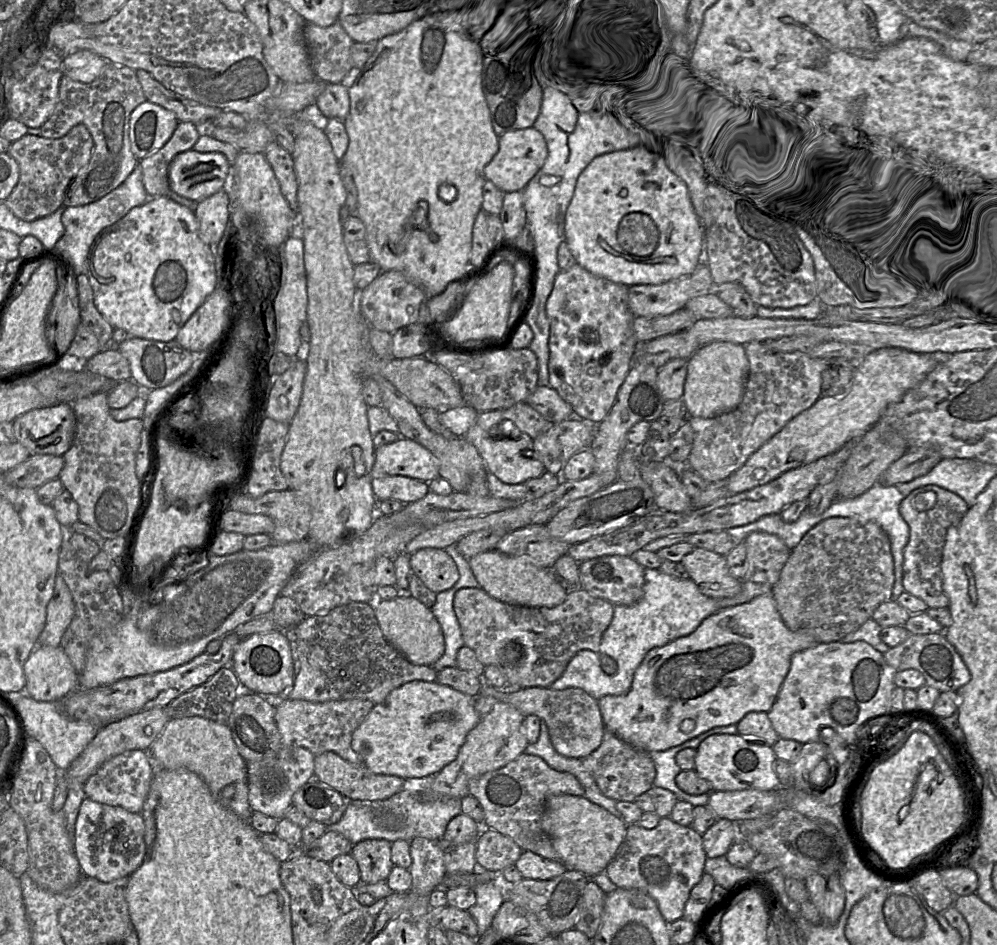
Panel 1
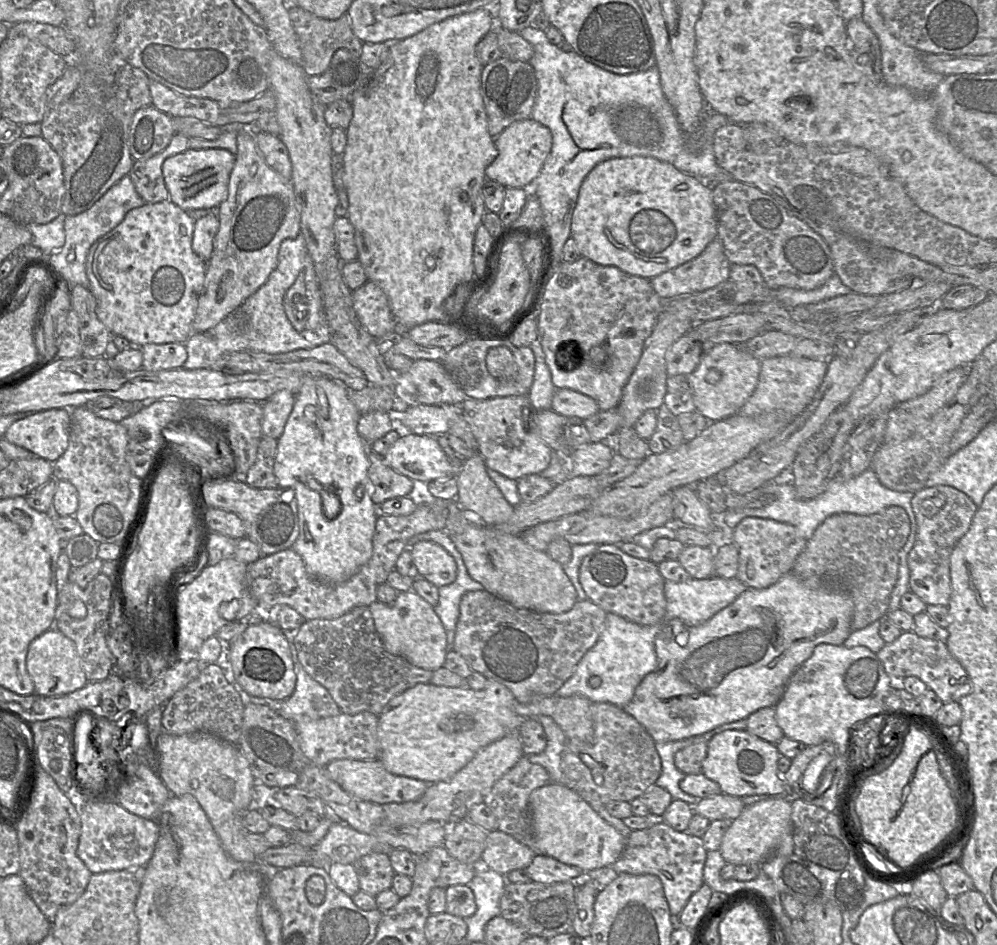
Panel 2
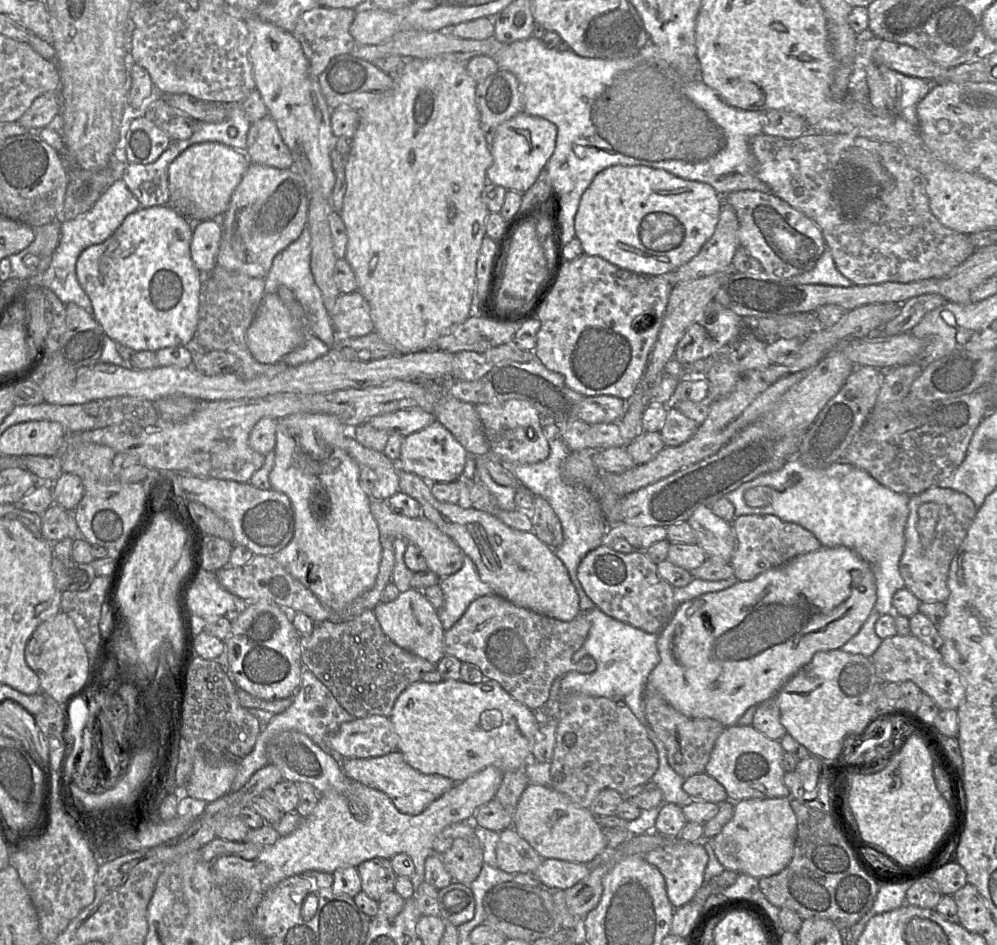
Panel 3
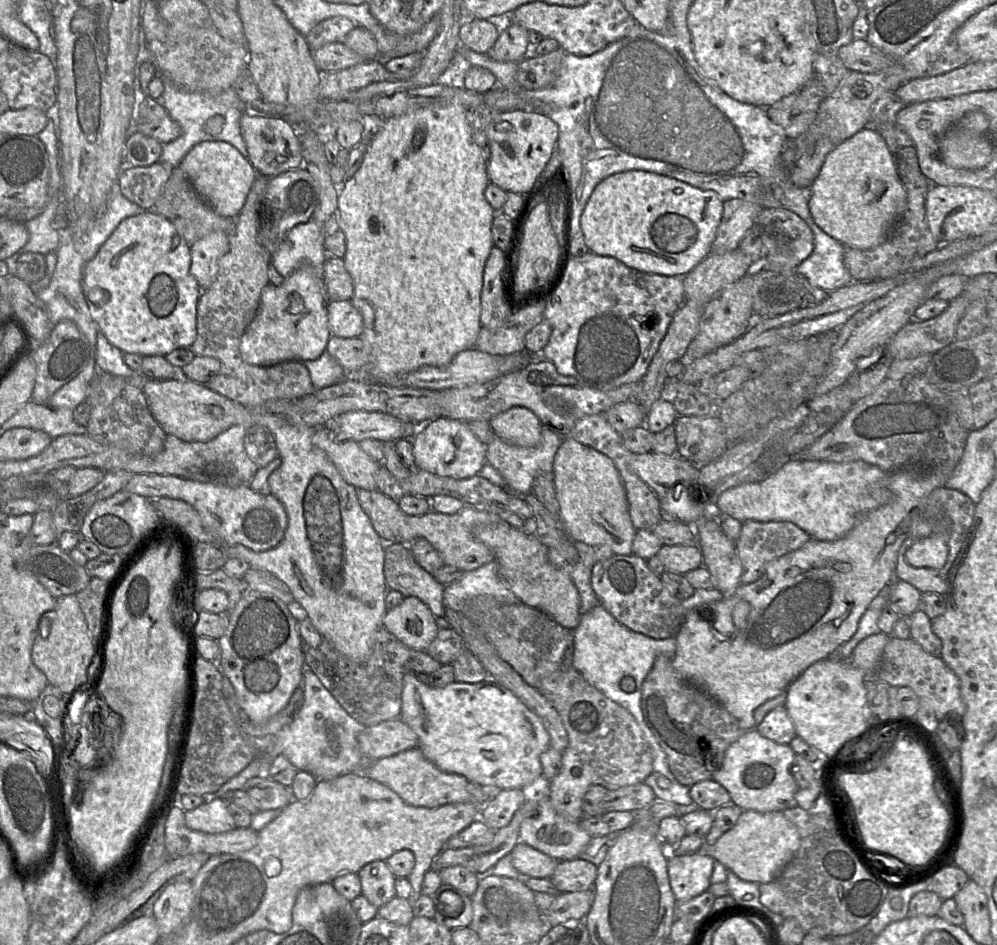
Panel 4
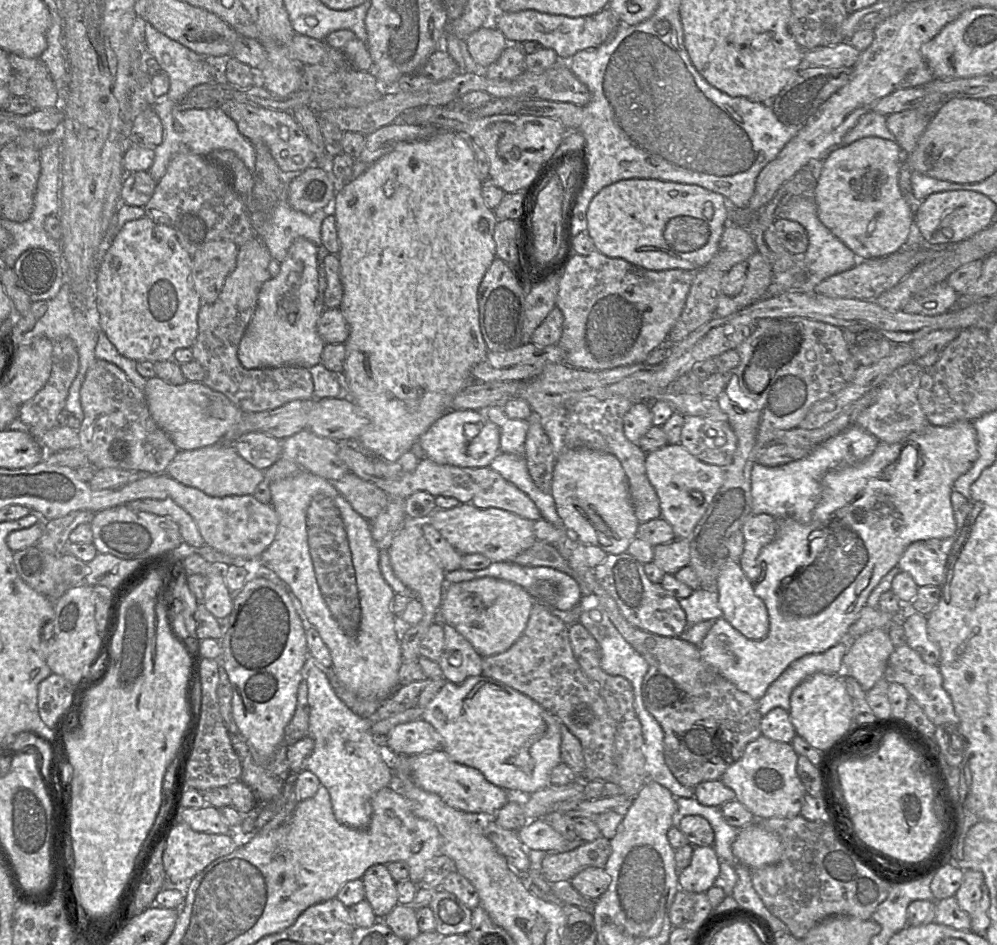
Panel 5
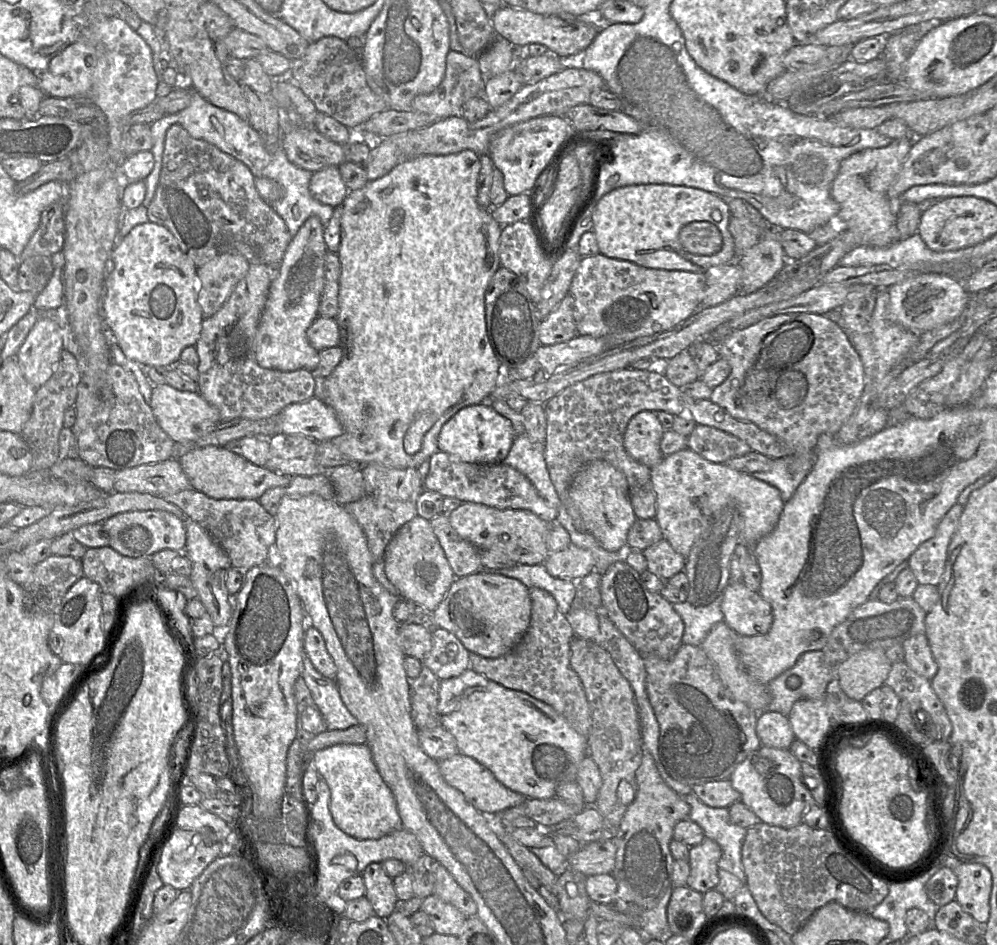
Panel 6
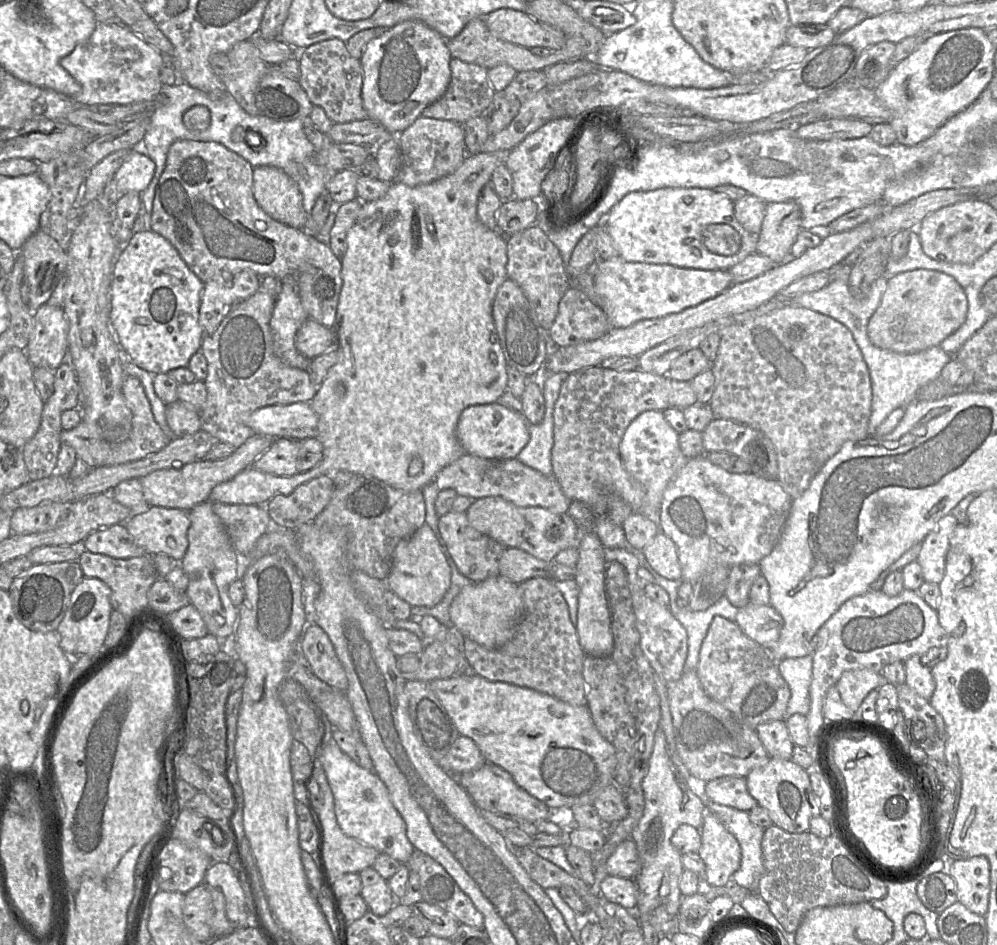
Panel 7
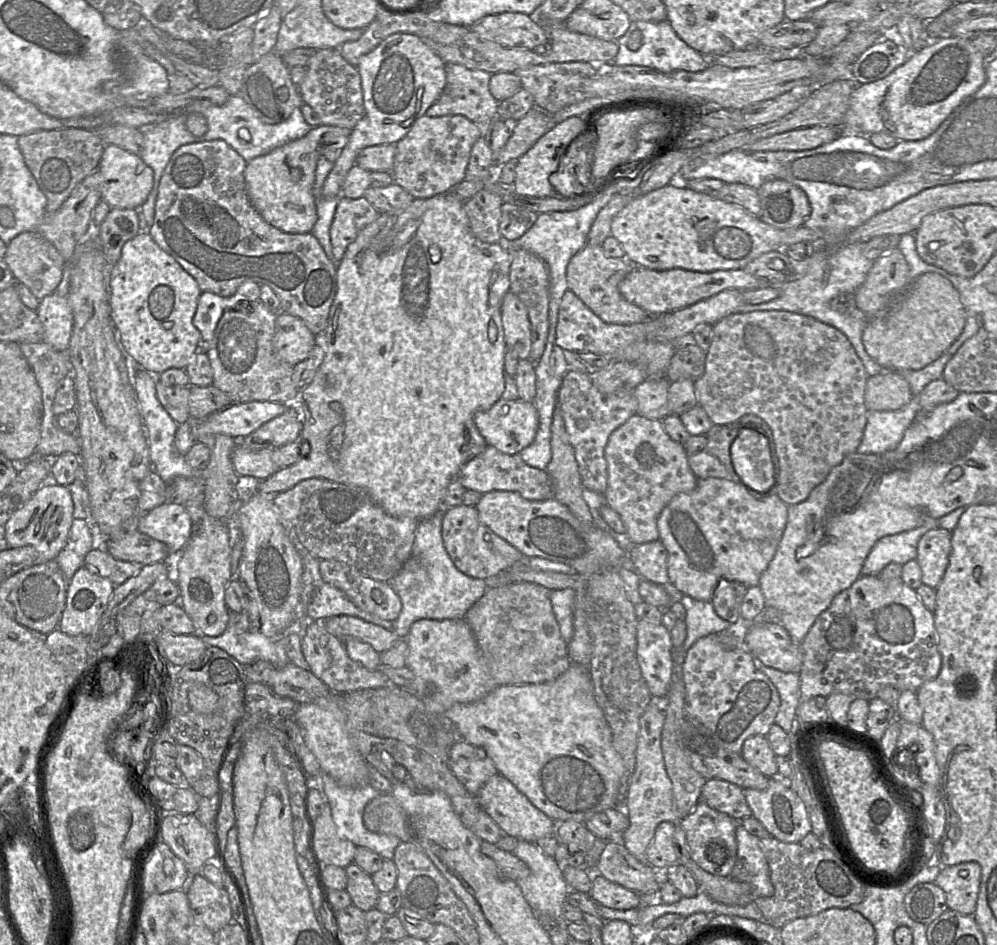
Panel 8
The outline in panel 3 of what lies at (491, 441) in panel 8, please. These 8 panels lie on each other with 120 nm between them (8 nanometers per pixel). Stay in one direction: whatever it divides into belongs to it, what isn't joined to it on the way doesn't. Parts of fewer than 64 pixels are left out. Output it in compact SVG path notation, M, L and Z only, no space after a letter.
M436 421L403 439L397 466L403 471L419 476L430 484L454 482L462 476L469 456L469 453L451 432Z

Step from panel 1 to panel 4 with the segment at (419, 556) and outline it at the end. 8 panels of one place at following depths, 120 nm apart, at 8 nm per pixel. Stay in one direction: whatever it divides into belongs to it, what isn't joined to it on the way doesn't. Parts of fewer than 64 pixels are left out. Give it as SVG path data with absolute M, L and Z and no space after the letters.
M358 489L357 496L375 531L385 543L411 544L414 540L424 538L440 553L445 565L455 566L464 572L494 561L492 551L472 533L473 528L478 525L493 524L502 519L493 509L478 510L472 506L464 506L453 514L430 510L423 515L413 516L404 513L396 501L378 490Z

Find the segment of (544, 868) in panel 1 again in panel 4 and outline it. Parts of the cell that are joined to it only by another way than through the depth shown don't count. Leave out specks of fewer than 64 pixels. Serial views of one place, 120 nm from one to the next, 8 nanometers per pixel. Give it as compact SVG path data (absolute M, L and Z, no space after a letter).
M582 857L559 861L550 881L560 893L594 889L597 869Z

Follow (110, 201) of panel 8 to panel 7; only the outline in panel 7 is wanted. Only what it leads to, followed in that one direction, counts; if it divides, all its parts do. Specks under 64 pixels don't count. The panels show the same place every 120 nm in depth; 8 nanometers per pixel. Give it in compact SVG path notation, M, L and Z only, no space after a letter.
M140 148L131 151L121 164L112 180L120 193L142 193L151 182L155 172L155 164Z

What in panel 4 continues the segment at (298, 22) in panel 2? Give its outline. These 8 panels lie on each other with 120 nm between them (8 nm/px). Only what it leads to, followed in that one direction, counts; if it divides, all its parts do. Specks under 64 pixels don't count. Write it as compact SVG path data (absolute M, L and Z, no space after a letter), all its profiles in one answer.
M342 16L328 18L315 25L305 36L310 51L327 43L344 43L345 36L354 28L353 22Z

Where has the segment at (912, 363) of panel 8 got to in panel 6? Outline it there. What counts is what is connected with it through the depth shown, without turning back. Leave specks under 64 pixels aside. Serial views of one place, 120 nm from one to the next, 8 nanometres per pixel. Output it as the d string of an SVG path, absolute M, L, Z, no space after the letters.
M924 273L888 288L890 309L898 323L909 331L925 332L958 317L970 300L963 283L944 274Z

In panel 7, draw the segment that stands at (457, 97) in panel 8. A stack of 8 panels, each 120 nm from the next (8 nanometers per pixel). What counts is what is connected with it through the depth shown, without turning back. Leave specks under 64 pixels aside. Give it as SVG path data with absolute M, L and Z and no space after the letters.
M452 58L450 60L450 70L451 81L445 93L435 102L427 105L421 115L427 118L450 120L459 124L464 124L474 117L484 115L485 110L498 94L489 81L489 69Z

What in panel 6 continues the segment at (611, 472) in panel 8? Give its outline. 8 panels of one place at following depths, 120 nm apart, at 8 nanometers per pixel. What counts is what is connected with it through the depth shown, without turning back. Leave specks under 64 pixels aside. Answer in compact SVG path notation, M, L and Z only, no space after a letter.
M642 411L628 423L624 447L634 460L651 469L665 457L660 449L664 431L655 412Z

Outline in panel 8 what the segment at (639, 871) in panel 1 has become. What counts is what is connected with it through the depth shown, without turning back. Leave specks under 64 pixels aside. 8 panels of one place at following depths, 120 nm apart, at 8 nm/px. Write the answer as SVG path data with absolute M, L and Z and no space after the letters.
M700 796L695 808L680 822L691 859L710 874L730 877L737 858L736 829L740 821L710 808Z

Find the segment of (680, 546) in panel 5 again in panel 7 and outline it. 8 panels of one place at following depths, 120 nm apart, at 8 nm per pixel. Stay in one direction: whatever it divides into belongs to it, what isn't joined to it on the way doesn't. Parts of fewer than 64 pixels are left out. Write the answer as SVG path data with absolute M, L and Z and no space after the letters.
M662 532L641 550L646 562L659 575L672 580L681 580L681 566L673 541Z

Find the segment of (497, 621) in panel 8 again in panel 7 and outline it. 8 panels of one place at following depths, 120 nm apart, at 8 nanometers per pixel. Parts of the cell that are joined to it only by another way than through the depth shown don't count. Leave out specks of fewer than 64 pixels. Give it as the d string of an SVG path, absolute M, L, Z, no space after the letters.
M534 577L518 584L524 612L516 634L505 645L487 649L464 637L464 657L470 672L493 682L529 688L573 706L586 706L582 677L585 653L569 618L567 604L549 577Z

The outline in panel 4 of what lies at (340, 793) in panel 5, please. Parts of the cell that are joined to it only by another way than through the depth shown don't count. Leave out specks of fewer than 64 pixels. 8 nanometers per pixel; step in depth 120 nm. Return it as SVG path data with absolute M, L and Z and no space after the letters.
M305 669L303 674L303 690L304 703L297 718L275 735L275 742L270 748L255 756L246 768L224 783L215 796L224 798L231 791L242 790L247 780L258 776L266 776L270 763L279 755L285 756L298 770L312 774L318 781L330 780L349 773L363 772L367 759L359 749L357 737L366 726L352 718L324 687L315 673L308 669Z

